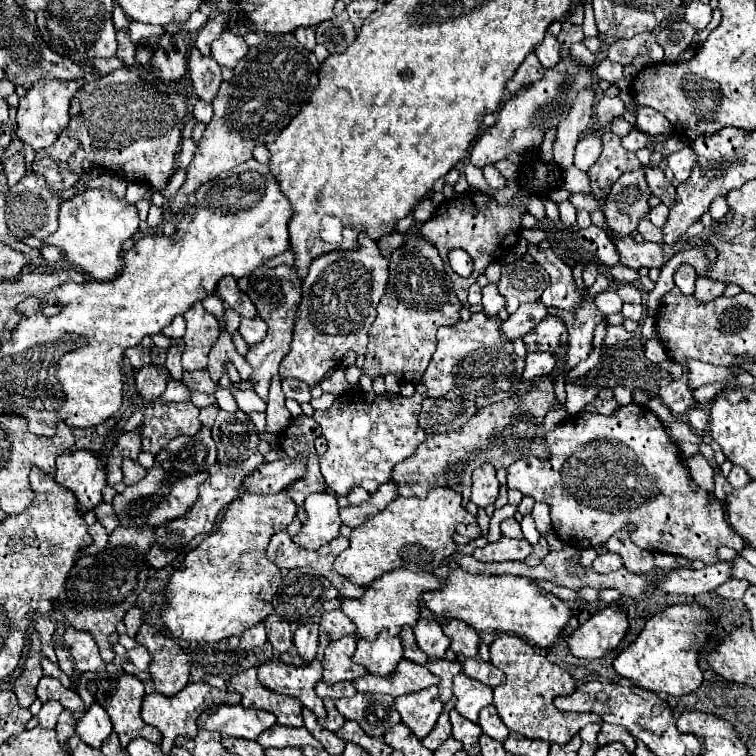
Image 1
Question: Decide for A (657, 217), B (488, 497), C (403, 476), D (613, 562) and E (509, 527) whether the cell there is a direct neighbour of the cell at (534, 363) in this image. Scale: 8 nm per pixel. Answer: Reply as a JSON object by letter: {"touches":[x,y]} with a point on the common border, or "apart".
{"A":"apart","B":"apart","C":{"touches":[538,379]},"D":"apart","E":"apart"}

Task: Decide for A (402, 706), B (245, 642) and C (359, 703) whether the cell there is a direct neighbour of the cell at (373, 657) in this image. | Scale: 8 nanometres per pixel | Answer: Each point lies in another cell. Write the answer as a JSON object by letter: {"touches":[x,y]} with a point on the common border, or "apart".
{"A":"apart","B":"apart","C":"apart"}

